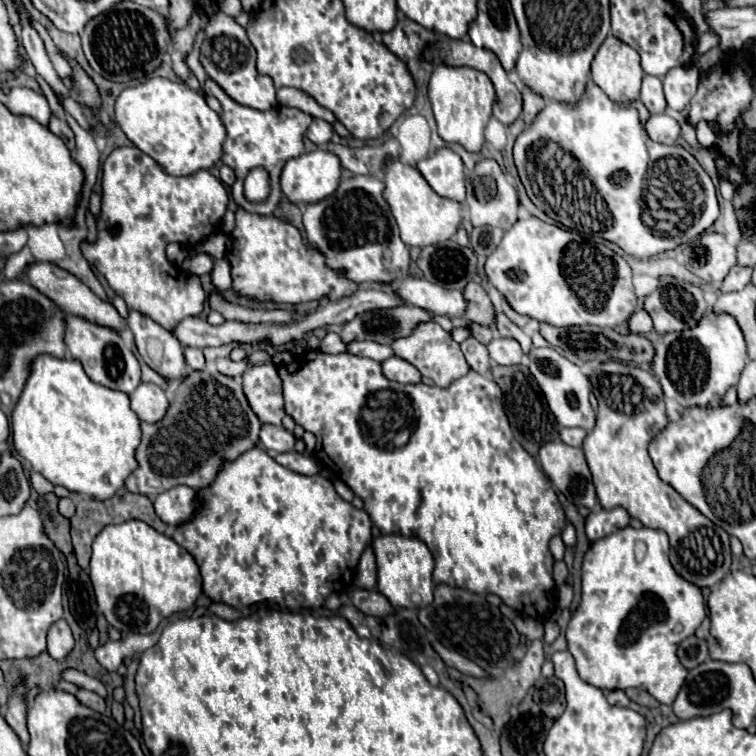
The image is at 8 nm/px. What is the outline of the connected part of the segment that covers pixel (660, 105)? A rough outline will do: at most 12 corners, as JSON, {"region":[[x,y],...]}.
{"region":[[644,75],[640,101],[650,113],[664,113],[662,81]]}

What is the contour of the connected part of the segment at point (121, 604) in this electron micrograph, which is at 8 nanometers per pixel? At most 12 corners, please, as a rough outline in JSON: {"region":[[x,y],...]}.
{"region":[[138,519],[96,535],[90,581],[122,635],[202,593],[194,557]]}

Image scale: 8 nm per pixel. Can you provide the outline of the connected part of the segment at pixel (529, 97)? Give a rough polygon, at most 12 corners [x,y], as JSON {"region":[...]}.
{"region":[[522,87],[522,119],[526,125],[544,109],[544,99]]}

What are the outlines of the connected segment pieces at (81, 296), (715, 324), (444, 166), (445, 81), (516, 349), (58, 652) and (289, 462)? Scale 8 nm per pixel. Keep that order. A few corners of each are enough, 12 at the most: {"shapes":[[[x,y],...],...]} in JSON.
{"shapes":[[[52,263],[28,281],[66,315],[124,331],[126,321],[80,279]],[[732,315],[656,343],[654,373],[682,407],[716,407],[740,379]],[[444,147],[416,167],[438,195],[466,201],[464,163]],[[436,65],[428,83],[438,135],[484,145],[492,81]],[[496,337],[488,351],[498,365],[522,361],[522,349],[514,339]],[[64,619],[48,631],[48,653],[62,661],[74,649]],[[296,451],[278,453],[274,461],[300,475],[316,475],[320,465]]]}

